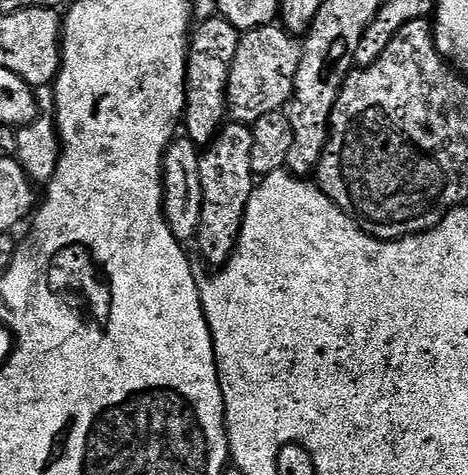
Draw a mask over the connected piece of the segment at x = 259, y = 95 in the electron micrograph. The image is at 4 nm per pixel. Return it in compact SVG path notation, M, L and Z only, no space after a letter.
M276 23L265 24L261 28L253 28L242 35L239 50L235 54L235 62L231 62L231 74L227 82L227 98L229 99L228 115L236 123L253 125L263 114L280 112L293 99L295 74L299 70L302 45L292 32L286 32L284 27Z

